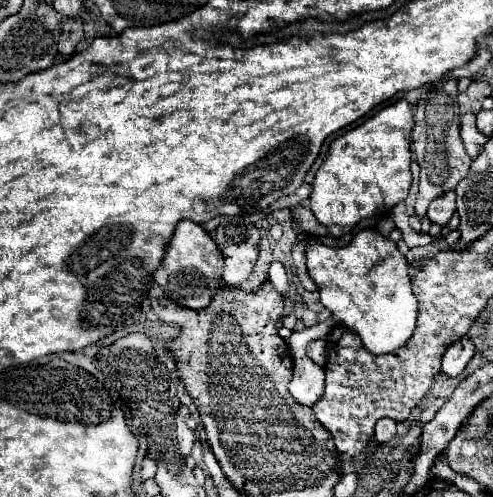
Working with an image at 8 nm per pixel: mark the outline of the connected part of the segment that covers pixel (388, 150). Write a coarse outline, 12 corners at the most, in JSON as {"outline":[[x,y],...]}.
{"outline":[[411,106],[331,142],[309,196],[329,235],[411,186]]}

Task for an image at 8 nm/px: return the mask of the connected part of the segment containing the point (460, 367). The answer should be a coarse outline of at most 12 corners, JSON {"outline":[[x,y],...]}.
{"outline":[[459,338],[443,354],[441,372],[451,378],[465,370],[475,352]]}

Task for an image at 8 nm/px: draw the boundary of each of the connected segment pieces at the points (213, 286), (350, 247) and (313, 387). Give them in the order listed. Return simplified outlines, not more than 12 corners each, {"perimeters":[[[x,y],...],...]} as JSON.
{"perimeters":[[[181,220],[153,272],[165,296],[207,308],[221,284],[215,240]],[[309,240],[321,304],[371,354],[413,336],[417,298],[393,240]],[[328,318],[285,339],[293,356],[289,392],[311,408],[325,390],[325,370],[307,358],[307,345],[326,338]]]}

